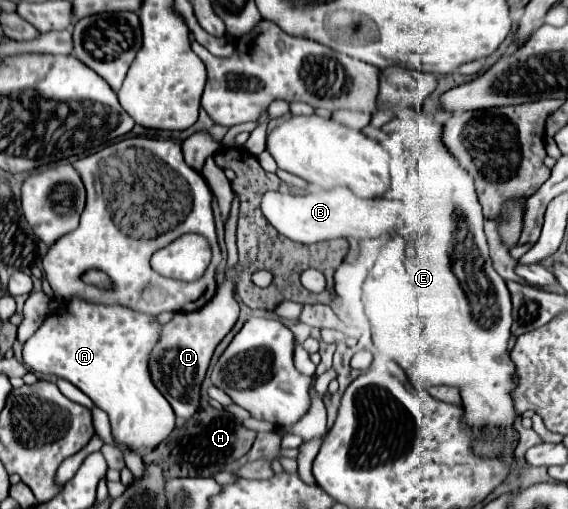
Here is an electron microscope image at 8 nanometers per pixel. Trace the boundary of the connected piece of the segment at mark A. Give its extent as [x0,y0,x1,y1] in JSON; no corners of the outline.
[23,297,175,451]

